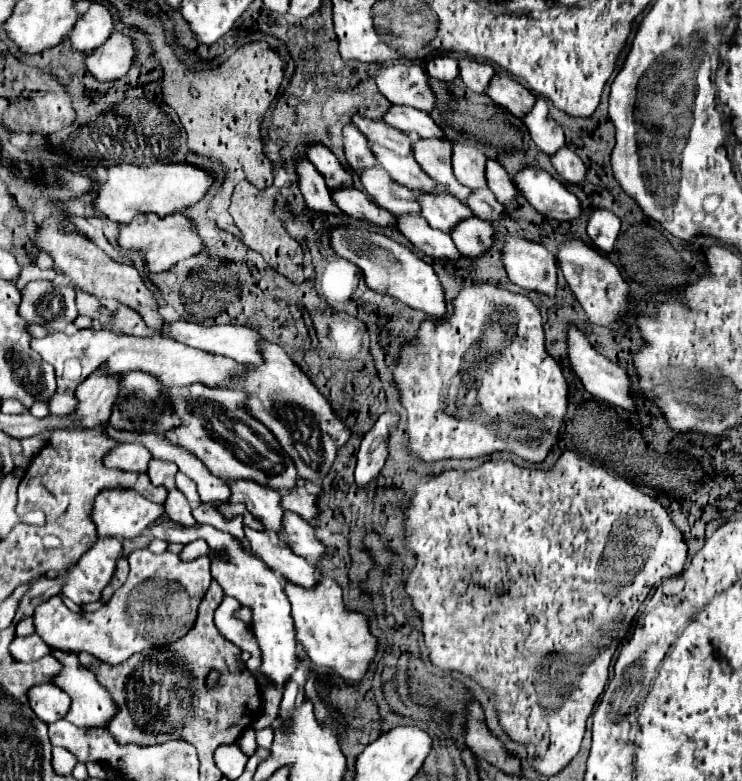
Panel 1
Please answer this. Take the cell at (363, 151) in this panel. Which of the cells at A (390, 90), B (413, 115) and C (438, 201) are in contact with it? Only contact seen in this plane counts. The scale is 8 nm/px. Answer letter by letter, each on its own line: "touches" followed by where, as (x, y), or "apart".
A: apart
B: apart
C: apart

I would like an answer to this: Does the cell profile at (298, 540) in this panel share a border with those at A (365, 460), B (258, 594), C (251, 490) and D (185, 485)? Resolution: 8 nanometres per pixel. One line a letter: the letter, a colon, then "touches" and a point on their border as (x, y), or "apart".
A: apart
B: apart
C: touches (282, 522)
D: apart

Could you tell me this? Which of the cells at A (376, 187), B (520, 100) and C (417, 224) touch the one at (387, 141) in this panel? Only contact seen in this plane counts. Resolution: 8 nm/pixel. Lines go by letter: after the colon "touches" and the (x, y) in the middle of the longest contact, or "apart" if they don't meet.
A: apart
B: apart
C: apart

